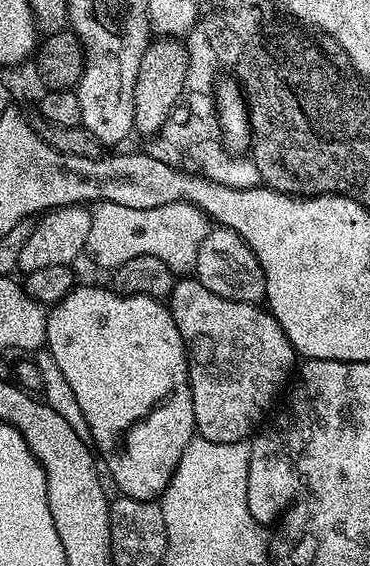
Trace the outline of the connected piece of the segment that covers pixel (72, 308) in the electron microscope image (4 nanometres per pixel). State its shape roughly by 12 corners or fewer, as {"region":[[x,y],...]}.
{"region":[[74,286],[59,365],[118,492],[156,500],[195,437],[160,299]]}

